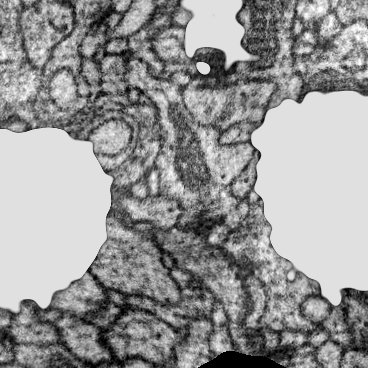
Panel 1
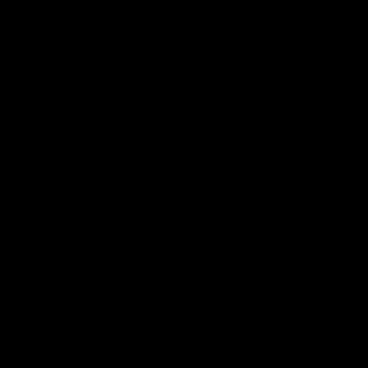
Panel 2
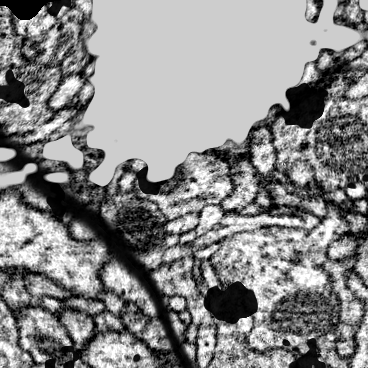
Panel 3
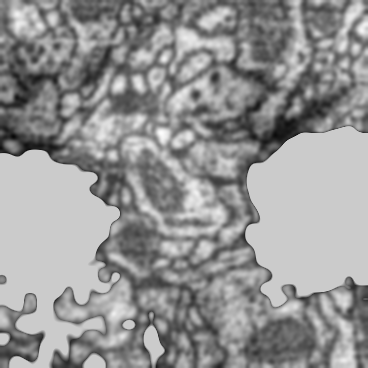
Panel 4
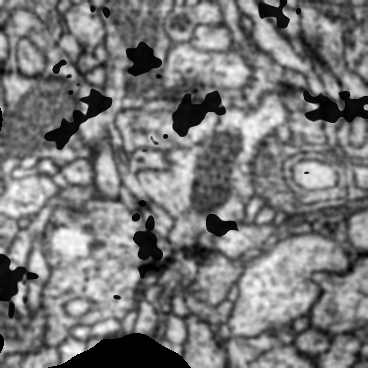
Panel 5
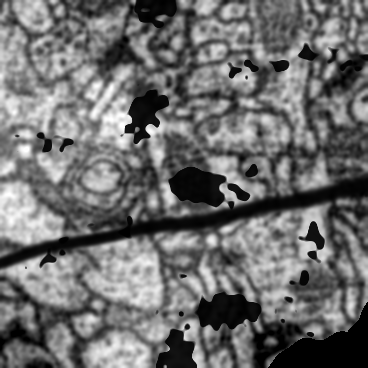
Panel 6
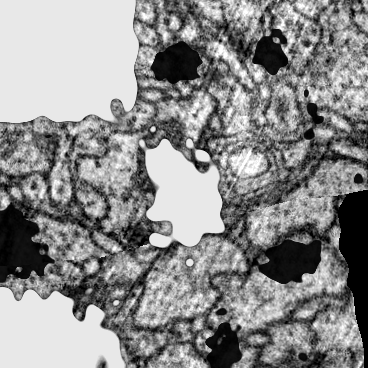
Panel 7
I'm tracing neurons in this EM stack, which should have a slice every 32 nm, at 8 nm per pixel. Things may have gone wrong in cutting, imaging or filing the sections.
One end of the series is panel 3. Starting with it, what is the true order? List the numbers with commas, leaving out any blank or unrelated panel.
3, 4, 6, 7, 5, 1

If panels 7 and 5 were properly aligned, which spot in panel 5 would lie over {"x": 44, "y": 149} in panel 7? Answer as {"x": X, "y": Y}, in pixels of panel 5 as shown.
{"x": 88, "y": 137}

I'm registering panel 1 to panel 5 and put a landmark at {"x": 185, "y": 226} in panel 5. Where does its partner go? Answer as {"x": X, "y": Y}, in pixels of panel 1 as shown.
{"x": 215, "y": 194}

